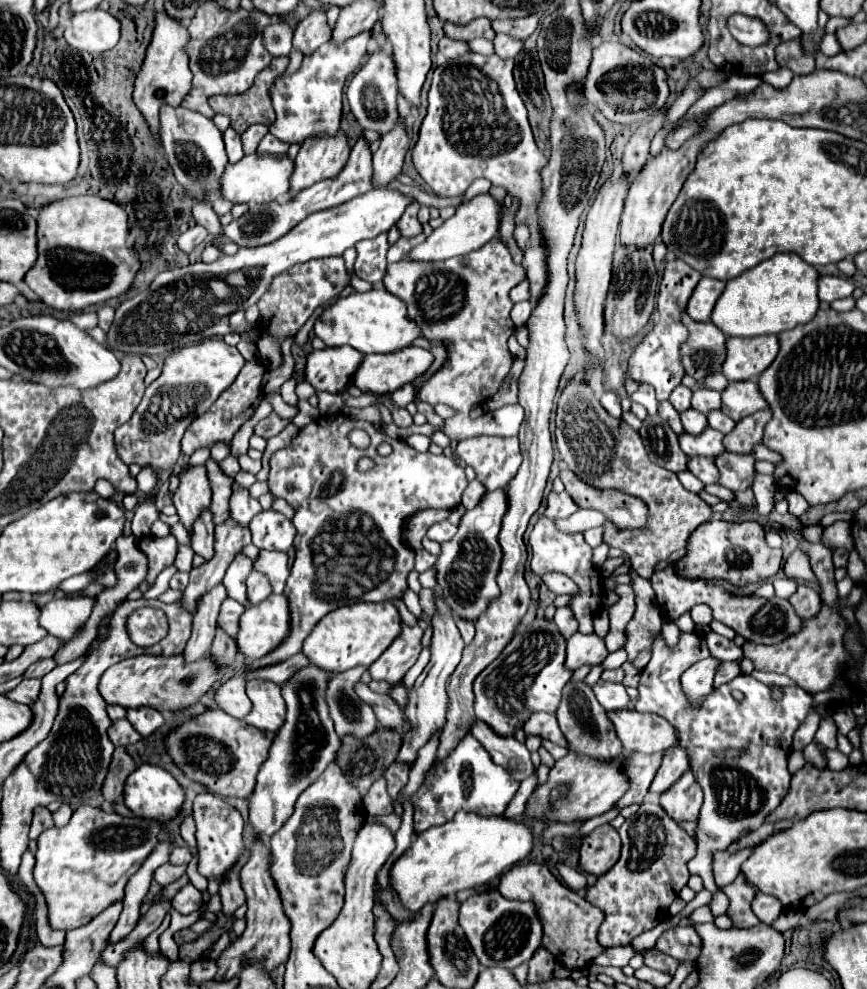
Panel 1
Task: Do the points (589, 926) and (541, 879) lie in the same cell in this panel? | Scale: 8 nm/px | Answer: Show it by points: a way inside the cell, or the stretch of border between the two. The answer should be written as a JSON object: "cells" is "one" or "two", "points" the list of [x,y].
{"cells":"one","points":[[594,924],[574,911],[542,898]]}

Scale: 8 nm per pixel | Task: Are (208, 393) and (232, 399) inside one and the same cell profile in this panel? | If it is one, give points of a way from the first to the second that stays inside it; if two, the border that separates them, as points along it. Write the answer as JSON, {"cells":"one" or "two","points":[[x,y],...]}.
{"cells":"two","points":[[189,428],[198,417],[207,413],[207,410],[217,401],[217,398],[221,397],[225,390],[229,389],[229,386],[233,385],[246,362]]}

